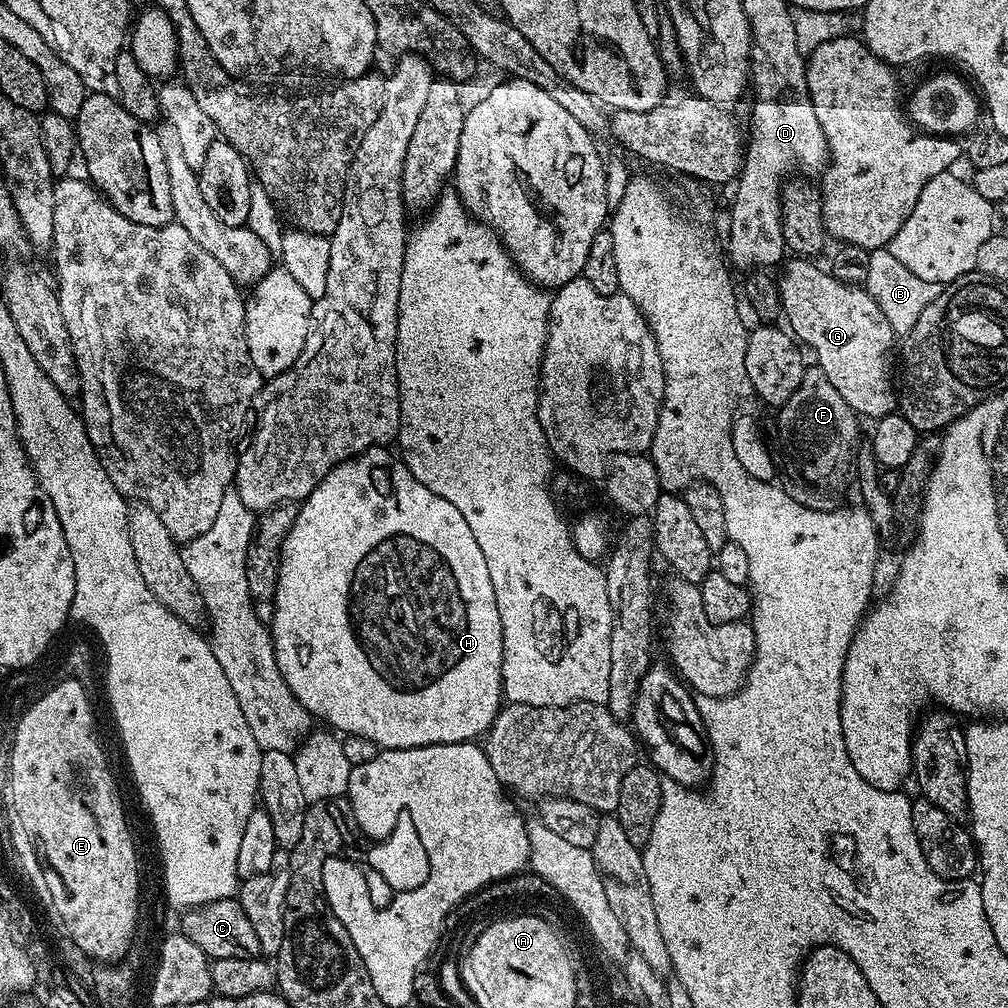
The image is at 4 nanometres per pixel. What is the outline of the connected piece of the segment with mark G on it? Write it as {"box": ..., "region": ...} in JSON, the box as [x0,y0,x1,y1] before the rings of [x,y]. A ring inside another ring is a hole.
{"box":[778,258,898,418],"region":[[[808,258],[789,259],[780,270],[778,283],[780,301],[784,307],[783,319],[788,319],[787,327],[801,345],[809,344],[812,347],[812,352],[816,355],[815,363],[826,374],[826,378],[830,378],[834,390],[838,390],[838,394],[846,398],[846,406],[850,406],[860,418],[881,418],[895,413],[898,408],[898,388],[897,385],[896,388],[892,385],[892,368],[888,365],[894,333],[890,330],[890,322],[886,322],[886,314],[882,314],[878,302],[874,302],[867,287],[846,285],[832,276],[831,271],[824,269],[823,272],[816,262]]]}

